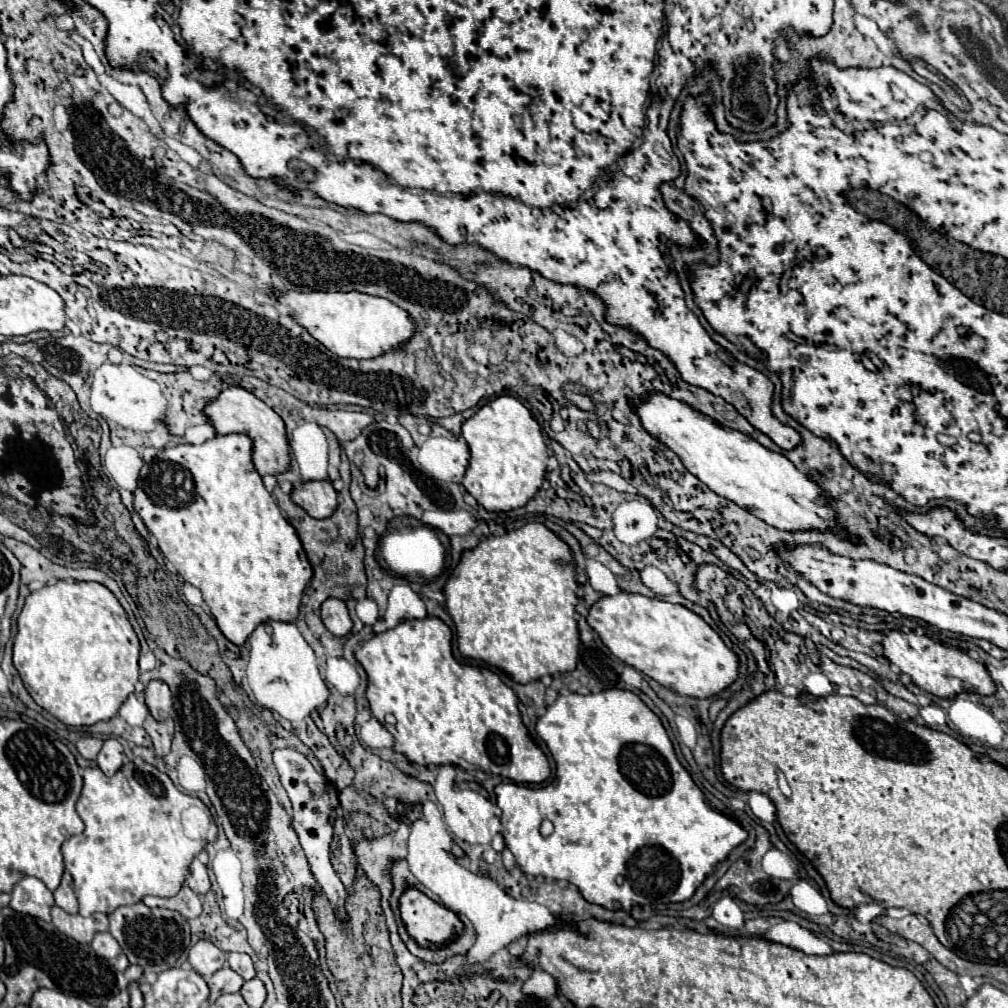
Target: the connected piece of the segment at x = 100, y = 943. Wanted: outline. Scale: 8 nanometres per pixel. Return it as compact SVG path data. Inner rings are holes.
M98 932L92 940L92 950L100 956L100 958L106 958L106 960L114 960L122 950L118 946L118 942L112 938L110 932Z

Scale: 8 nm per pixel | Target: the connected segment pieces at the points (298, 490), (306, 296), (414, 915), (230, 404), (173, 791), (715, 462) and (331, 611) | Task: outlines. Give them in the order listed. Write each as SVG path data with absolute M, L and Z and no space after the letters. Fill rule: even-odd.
M320 480L320 482L302 482L292 490L292 500L304 508L312 518L324 520L334 514L338 502L338 494L332 488L330 480Z
M284 292L280 304L294 310L292 316L330 352L342 358L376 358L408 342L416 332L408 312L386 298L360 292Z
M408 888L402 898L400 898L400 912L402 912L402 920L406 924L406 930L408 934L420 944L420 946L426 946L426 948L442 948L446 946L448 942L452 942L460 932L462 932L462 922L460 918L448 910L446 906L430 900L426 894L418 892L416 888Z
M232 386L232 388L220 392L220 396L204 408L204 414L216 428L216 434L238 432L238 434L246 434L254 440L252 458L254 458L254 466L260 472L260 476L266 476L266 474L276 476L290 468L290 444L288 444L284 420L270 406L266 406L260 398L256 398L248 390L244 390L240 386Z
M128 762L114 776L106 776L100 768L86 768L82 772L84 788L76 802L76 812L84 820L86 828L82 834L72 836L64 842L62 854L66 870L74 880L74 892L80 904L80 914L90 916L94 912L112 914L116 908L126 904L136 904L144 896L174 896L184 884L190 862L204 850L208 842L216 840L216 824L210 810L200 798L180 792L168 774L160 772L150 764L138 766L138 762ZM124 778L132 792L124 792Z
M650 390L644 398L636 398L632 410L640 418L644 430L678 454L690 474L702 480L718 496L724 496L738 506L750 510L770 526L780 530L826 530L836 524L822 488L798 472L794 464L776 454L750 436L726 428L714 418L698 412L686 402L674 400L662 392Z
M328 598L322 608L320 608L320 614L322 614L322 622L324 626L334 634L334 636L346 636L350 630L352 630L352 620L350 620L350 614L348 614L348 608L342 600L338 598Z

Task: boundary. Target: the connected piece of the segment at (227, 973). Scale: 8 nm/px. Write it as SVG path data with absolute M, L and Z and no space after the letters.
M224 964L218 972L212 974L212 978L208 980L210 986L210 998L208 1004L212 1004L218 996L226 994L226 992L240 992L244 980L240 974L236 974L228 964Z

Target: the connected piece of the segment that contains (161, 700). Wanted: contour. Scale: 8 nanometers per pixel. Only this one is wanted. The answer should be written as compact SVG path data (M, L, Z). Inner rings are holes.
M152 680L146 686L146 706L156 720L166 720L172 714L172 704L170 688L164 682Z

